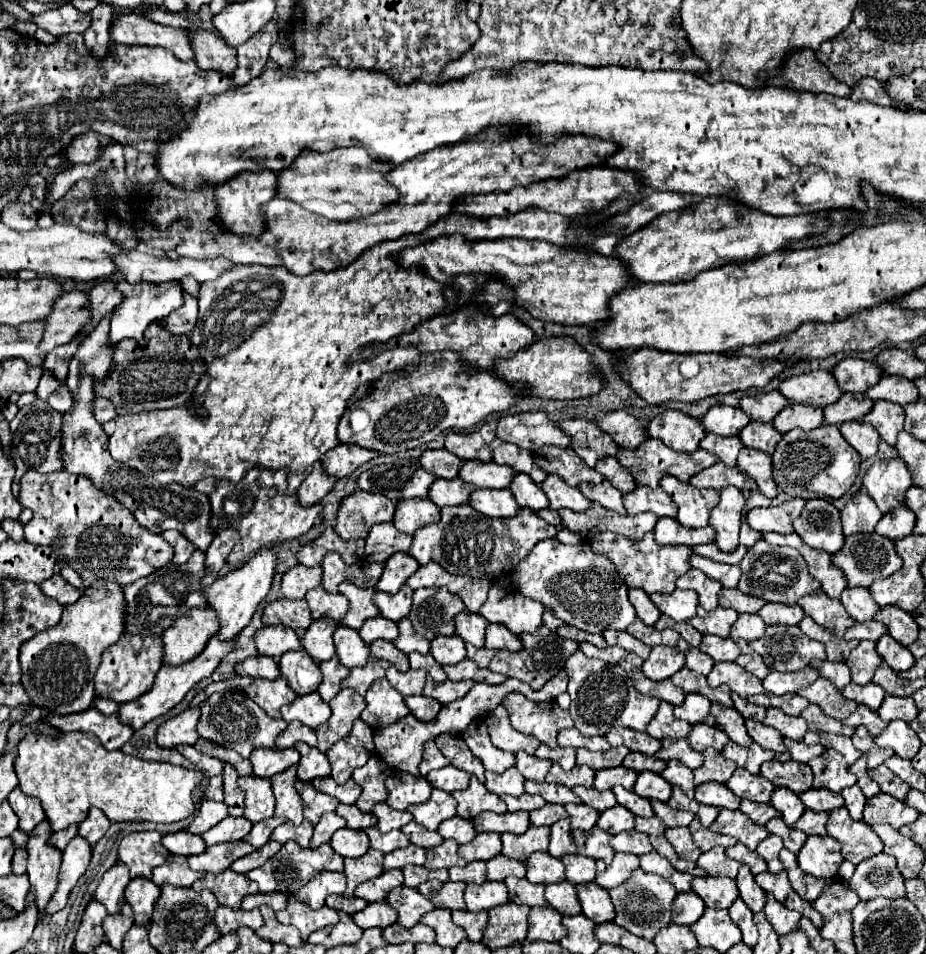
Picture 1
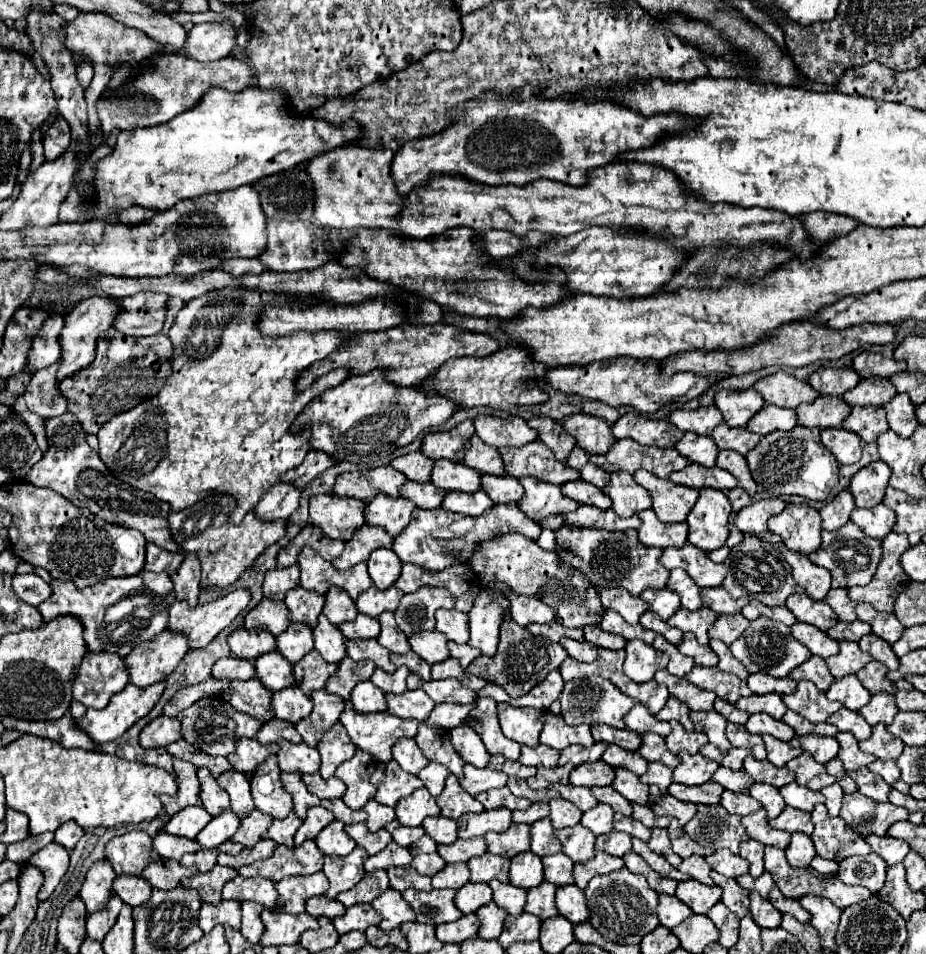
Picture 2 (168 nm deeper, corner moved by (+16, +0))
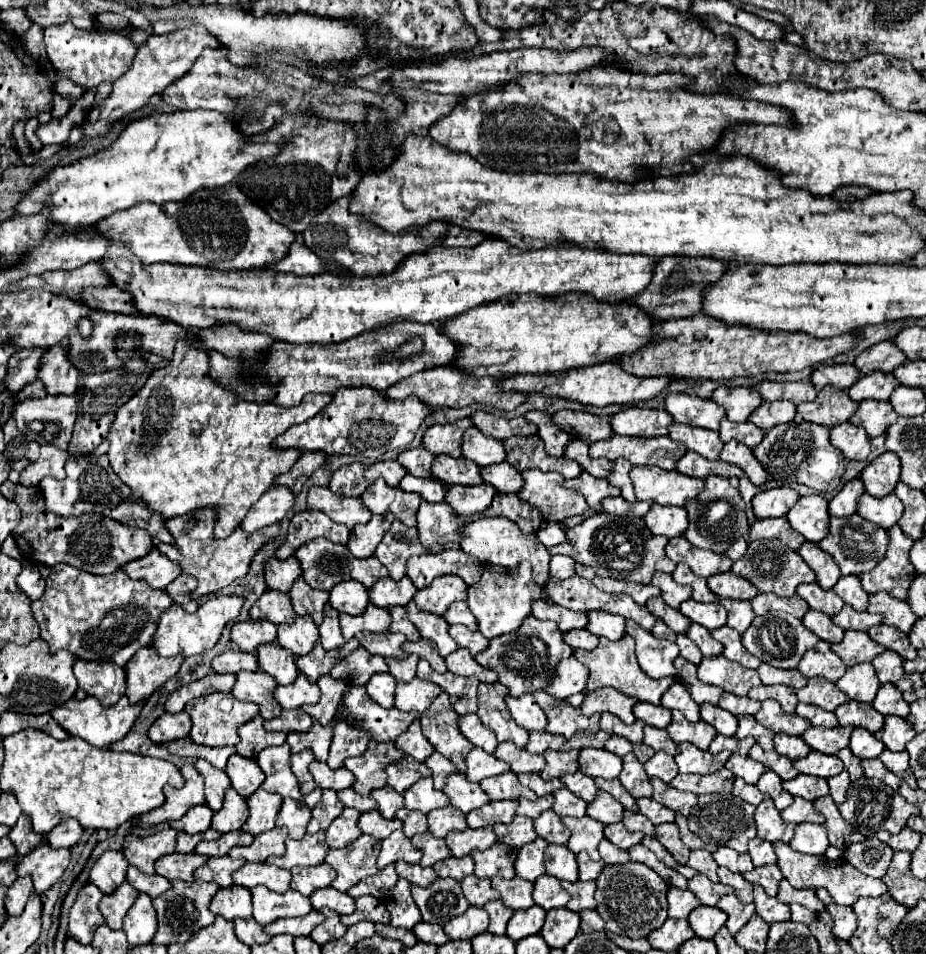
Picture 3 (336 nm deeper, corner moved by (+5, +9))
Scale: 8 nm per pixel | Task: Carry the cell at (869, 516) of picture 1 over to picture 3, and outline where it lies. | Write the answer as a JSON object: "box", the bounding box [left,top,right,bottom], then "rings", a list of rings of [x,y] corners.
{"box":[829,479,865,517],"rings":[[[851,479],[831,501],[829,501],[829,513],[835,517],[851,517],[857,509],[857,503],[861,495],[865,493],[861,479]]]}

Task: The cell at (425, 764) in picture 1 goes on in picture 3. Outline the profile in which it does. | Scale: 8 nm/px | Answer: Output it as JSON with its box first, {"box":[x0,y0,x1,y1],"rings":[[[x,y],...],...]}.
{"box":[395,721,435,761],"rings":[[[419,721],[411,723],[409,729],[397,737],[395,745],[397,745],[397,749],[401,749],[403,753],[411,755],[417,761],[425,761],[435,751],[435,749],[431,749],[431,743],[425,739]]]}

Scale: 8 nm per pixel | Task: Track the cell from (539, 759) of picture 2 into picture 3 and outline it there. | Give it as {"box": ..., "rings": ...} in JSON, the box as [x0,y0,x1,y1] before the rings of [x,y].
{"box":[525,731,565,755],"rings":[[[531,731],[525,749],[533,755],[543,755],[549,749],[559,751],[563,745],[565,745],[565,739],[559,737],[559,735],[553,735],[553,733],[547,733],[547,731]]]}

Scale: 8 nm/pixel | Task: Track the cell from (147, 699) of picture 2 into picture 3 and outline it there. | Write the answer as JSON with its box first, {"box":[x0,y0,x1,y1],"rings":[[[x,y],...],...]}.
{"box":[51,695,145,747],"rings":[[[89,695],[89,697],[83,699],[83,701],[71,699],[71,701],[63,703],[61,709],[53,709],[51,715],[53,715],[53,719],[55,719],[65,731],[69,731],[71,735],[81,737],[81,739],[85,739],[87,743],[91,743],[91,745],[95,745],[95,747],[109,747],[111,743],[123,739],[123,737],[129,733],[129,729],[133,727],[135,719],[139,717],[143,705],[145,705],[145,699],[143,699],[143,701],[137,701],[137,703],[129,703],[129,699],[127,699],[127,695],[125,695],[117,705],[113,705],[113,707],[103,707],[95,697]]]}

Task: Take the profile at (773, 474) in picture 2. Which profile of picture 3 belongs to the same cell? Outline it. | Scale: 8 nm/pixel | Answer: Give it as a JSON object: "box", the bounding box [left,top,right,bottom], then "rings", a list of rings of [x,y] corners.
{"box":[753,419,845,493],"rings":[[[793,419],[791,423],[775,425],[771,431],[767,431],[765,439],[753,449],[753,455],[777,483],[801,483],[821,493],[833,491],[841,483],[841,475],[845,471],[845,457],[829,443],[829,429],[803,419]]]}

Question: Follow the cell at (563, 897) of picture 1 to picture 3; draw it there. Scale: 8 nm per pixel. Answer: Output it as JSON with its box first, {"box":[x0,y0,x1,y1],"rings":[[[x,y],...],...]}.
{"box":[533,875,569,911],"rings":[[[543,875],[535,881],[535,891],[533,891],[533,901],[541,905],[545,911],[551,911],[553,907],[565,907],[569,897],[561,887],[561,881],[551,875]]]}

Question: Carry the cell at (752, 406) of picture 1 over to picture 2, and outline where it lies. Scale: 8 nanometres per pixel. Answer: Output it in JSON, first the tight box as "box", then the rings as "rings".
{"box":[714,388,764,428],"rings":[[[754,388],[748,390],[720,390],[714,396],[714,406],[722,412],[722,418],[732,428],[742,428],[762,406],[764,400]]]}

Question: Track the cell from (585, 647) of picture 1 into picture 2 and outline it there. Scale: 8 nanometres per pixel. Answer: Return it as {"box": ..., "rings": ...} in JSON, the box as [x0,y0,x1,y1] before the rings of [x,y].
{"box":[560,638,598,662],"rings":[[[562,638],[560,644],[578,662],[592,662],[592,658],[598,656],[598,648],[592,646],[590,642],[586,642],[586,640],[584,642],[576,642],[576,640],[570,640],[570,638]]]}

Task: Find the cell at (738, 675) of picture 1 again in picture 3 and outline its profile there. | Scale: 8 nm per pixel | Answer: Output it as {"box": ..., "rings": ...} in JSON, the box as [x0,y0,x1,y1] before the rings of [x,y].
{"box":[697,655,761,695],"rings":[[[723,655],[705,657],[699,663],[697,675],[703,683],[719,685],[733,695],[747,695],[749,689],[761,685],[757,671],[751,671],[751,669],[747,669],[735,661],[729,661]]]}

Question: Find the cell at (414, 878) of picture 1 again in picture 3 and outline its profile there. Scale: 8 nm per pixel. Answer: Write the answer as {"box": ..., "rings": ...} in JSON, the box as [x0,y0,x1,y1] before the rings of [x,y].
{"box":[395,861,439,887],"rings":[[[397,861],[395,867],[397,867],[397,875],[399,877],[407,879],[413,885],[421,885],[421,887],[431,885],[439,877],[433,867],[421,867],[417,863],[411,865],[411,863],[405,863],[405,861]]]}

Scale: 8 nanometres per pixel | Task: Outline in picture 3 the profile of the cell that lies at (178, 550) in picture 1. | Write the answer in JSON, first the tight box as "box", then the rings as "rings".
{"box":[123,547,181,589],"rings":[[[153,547],[147,557],[131,561],[123,569],[129,577],[143,577],[153,589],[165,589],[175,577],[181,575],[179,563],[167,559],[163,553],[159,553],[157,547]]]}

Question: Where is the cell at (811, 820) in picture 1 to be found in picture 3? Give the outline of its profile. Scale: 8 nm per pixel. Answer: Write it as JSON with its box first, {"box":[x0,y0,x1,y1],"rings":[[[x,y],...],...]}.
{"box":[781,797,823,823],"rings":[[[795,797],[793,805],[787,807],[785,811],[781,811],[781,817],[783,821],[789,821],[789,823],[823,823],[823,815],[815,809],[813,803],[809,803],[807,799],[801,799],[801,797]]]}

